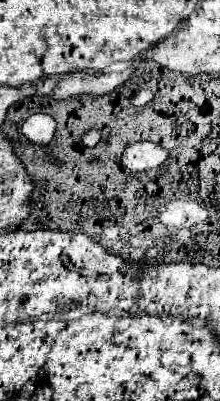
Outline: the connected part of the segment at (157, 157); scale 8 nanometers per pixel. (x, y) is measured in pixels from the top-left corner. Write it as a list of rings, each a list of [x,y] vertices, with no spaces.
[[[151,141],[133,143],[129,147],[129,171],[147,171],[165,163],[169,153]]]

